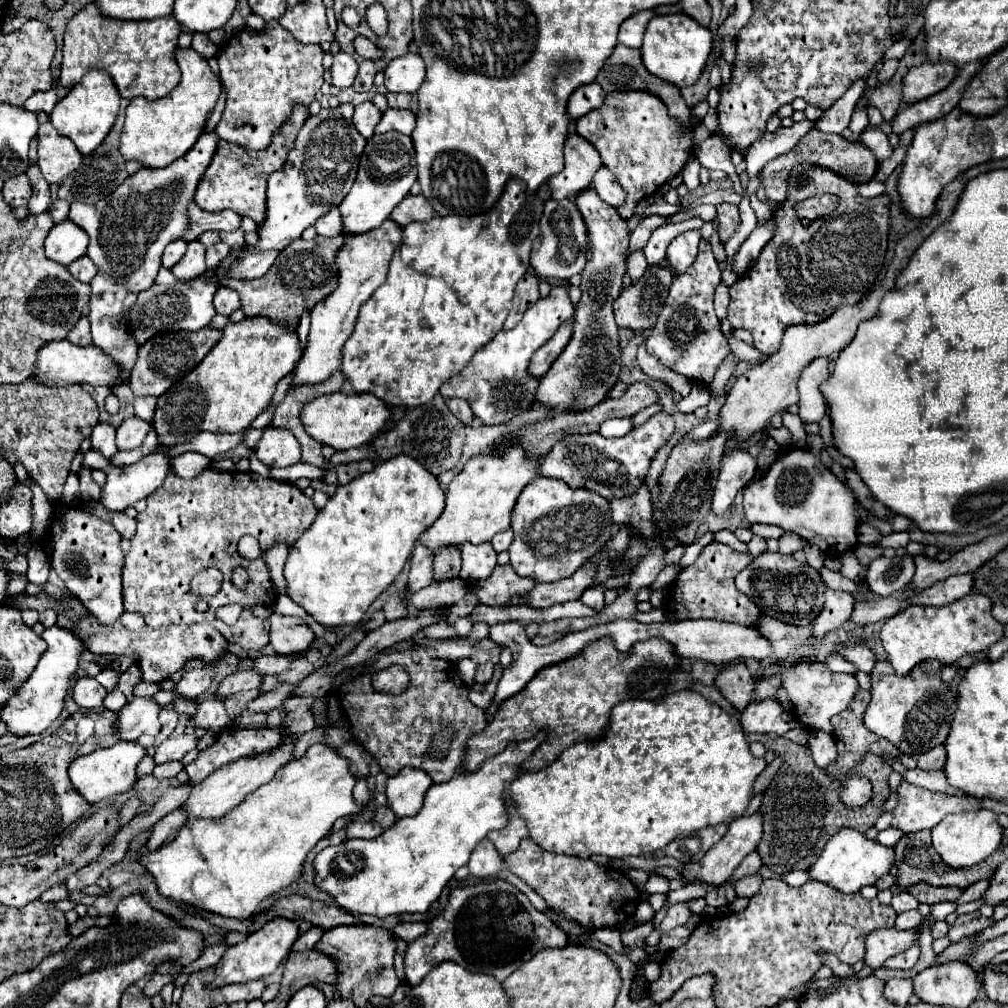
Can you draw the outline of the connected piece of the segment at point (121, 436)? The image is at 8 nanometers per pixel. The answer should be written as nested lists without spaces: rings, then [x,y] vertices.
[[[128,417],[116,429],[116,445],[120,451],[130,451],[142,445],[150,431],[150,423],[140,417]]]

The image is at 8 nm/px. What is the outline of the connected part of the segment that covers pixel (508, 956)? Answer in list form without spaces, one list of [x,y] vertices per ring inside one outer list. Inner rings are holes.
[[[498,879],[488,885],[480,883],[480,885],[458,887],[458,889],[452,889],[444,911],[430,921],[426,935],[418,937],[414,943],[408,945],[406,955],[404,955],[406,981],[412,987],[420,985],[420,981],[442,961],[454,961],[472,973],[486,973],[486,975],[496,977],[498,981],[504,981],[516,967],[532,959],[538,951],[548,949],[548,947],[566,947],[568,943],[570,943],[568,935],[564,935],[564,931],[556,923],[552,923],[544,913],[540,913],[530,903],[530,899],[522,891],[518,891],[514,885],[510,885],[508,881]]]

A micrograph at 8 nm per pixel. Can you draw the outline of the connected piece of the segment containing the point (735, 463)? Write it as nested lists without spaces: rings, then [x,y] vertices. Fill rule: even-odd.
[[[737,448],[725,452],[718,483],[714,489],[712,511],[716,515],[722,515],[724,511],[728,511],[736,493],[742,491],[754,479],[754,473],[756,473],[756,459],[748,455],[748,451]]]

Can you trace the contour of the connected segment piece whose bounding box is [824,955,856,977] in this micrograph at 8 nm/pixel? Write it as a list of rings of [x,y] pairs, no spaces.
[[[834,955],[826,957],[826,963],[824,963],[824,965],[828,965],[836,977],[852,977],[852,975],[856,975],[856,973],[852,971],[852,967],[850,967],[850,965],[840,963],[840,961],[838,961]]]

